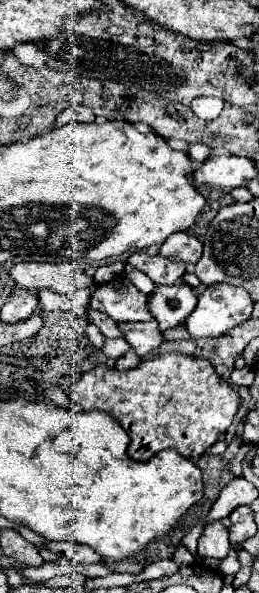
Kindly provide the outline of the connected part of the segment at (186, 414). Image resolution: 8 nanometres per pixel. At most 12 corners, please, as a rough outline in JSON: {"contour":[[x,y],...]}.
{"contour":[[176,353],[74,383],[116,417],[128,455],[196,461],[230,427],[238,393]]}

